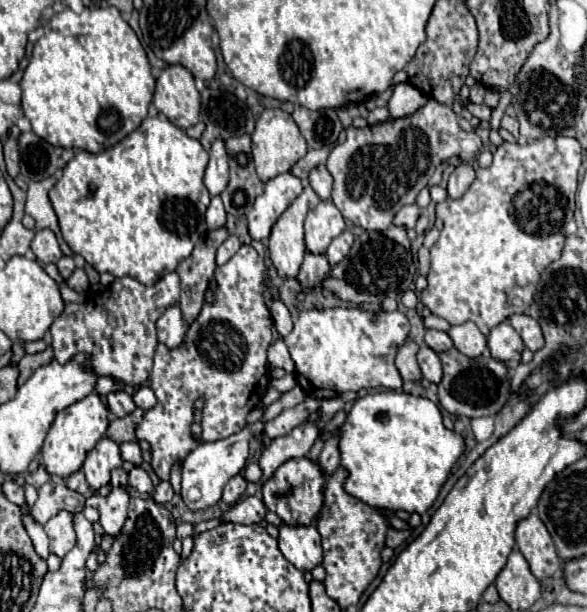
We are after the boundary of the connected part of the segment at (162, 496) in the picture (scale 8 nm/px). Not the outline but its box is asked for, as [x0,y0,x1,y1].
[153,482,173,504]

